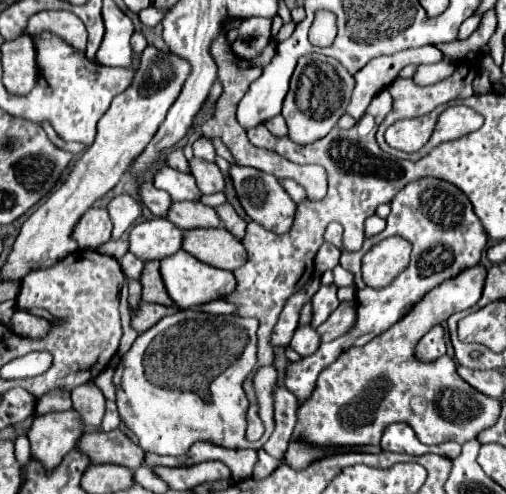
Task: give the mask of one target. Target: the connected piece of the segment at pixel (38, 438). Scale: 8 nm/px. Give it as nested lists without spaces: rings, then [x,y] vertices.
[[[72,410],[36,416],[28,430],[30,456],[42,462],[44,468],[50,472],[74,448],[82,430],[84,428],[80,426]]]

